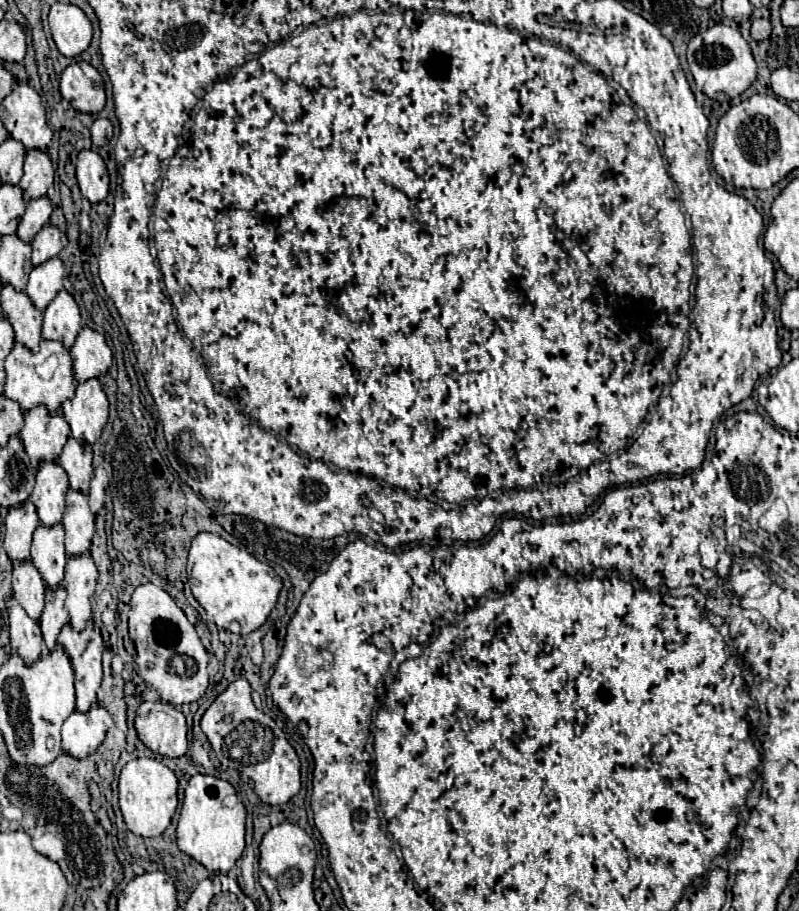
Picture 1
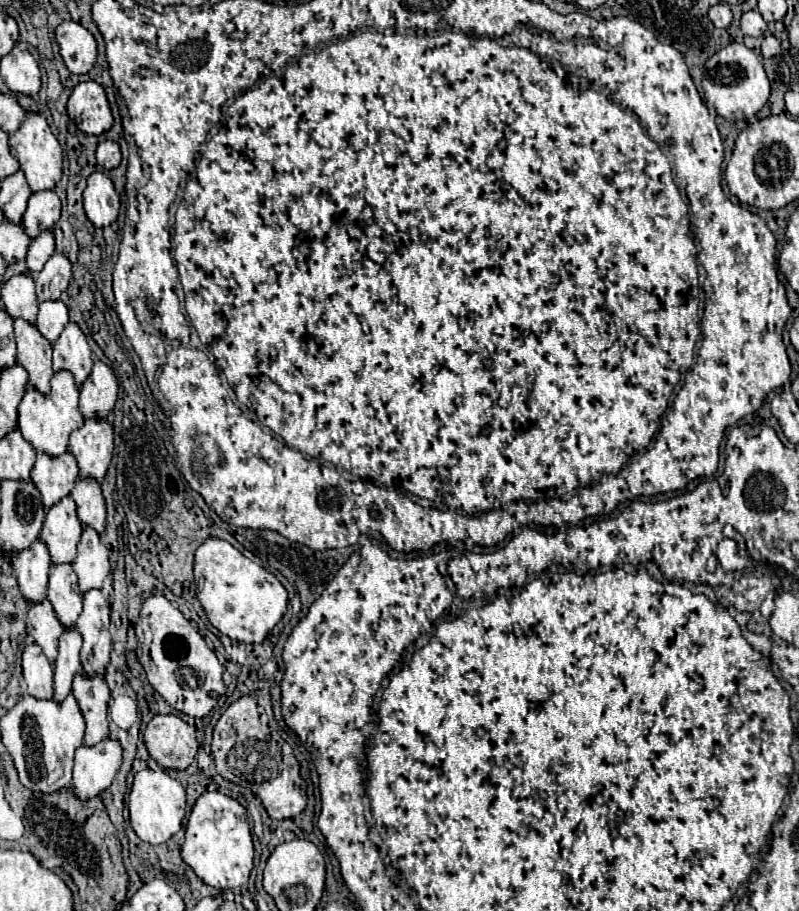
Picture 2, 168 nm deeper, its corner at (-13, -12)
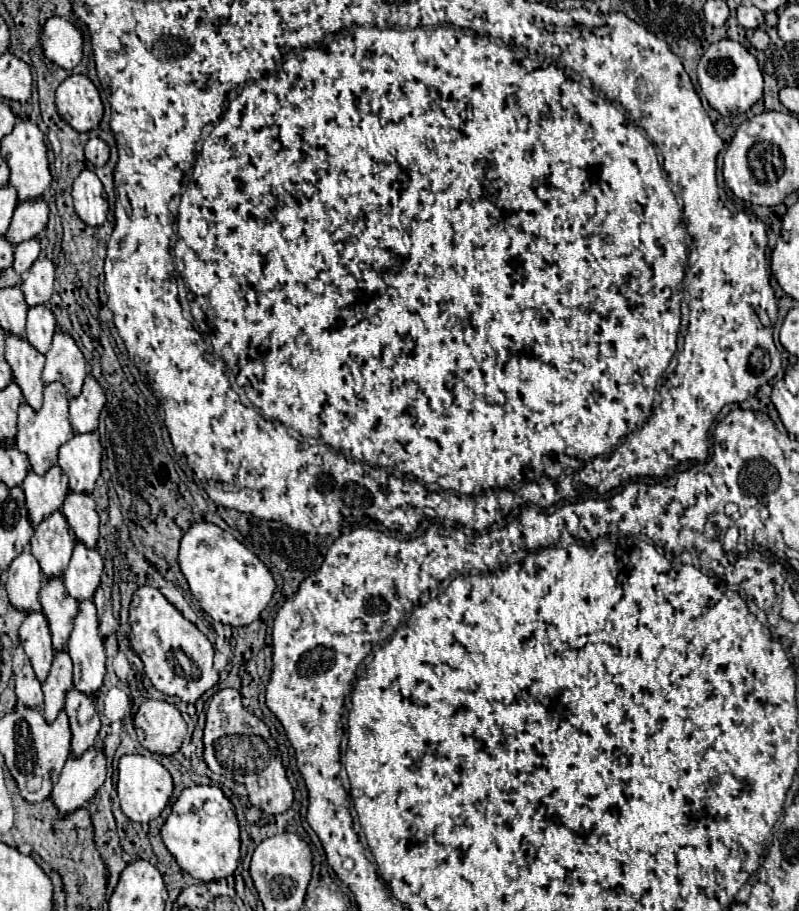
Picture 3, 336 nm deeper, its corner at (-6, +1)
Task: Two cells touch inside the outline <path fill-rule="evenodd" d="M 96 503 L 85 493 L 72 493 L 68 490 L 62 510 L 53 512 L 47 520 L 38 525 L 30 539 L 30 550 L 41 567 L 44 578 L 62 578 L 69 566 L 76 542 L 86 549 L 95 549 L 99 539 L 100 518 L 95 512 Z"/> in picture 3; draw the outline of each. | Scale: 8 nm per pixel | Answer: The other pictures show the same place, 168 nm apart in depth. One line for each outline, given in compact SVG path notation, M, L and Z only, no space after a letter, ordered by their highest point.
M68 490L62 507L64 520L71 527L76 542L86 549L95 549L99 539L100 518L95 508L92 496Z
M62 510L53 512L38 525L30 539L30 550L41 567L44 578L62 578L69 566L76 540L64 520Z

